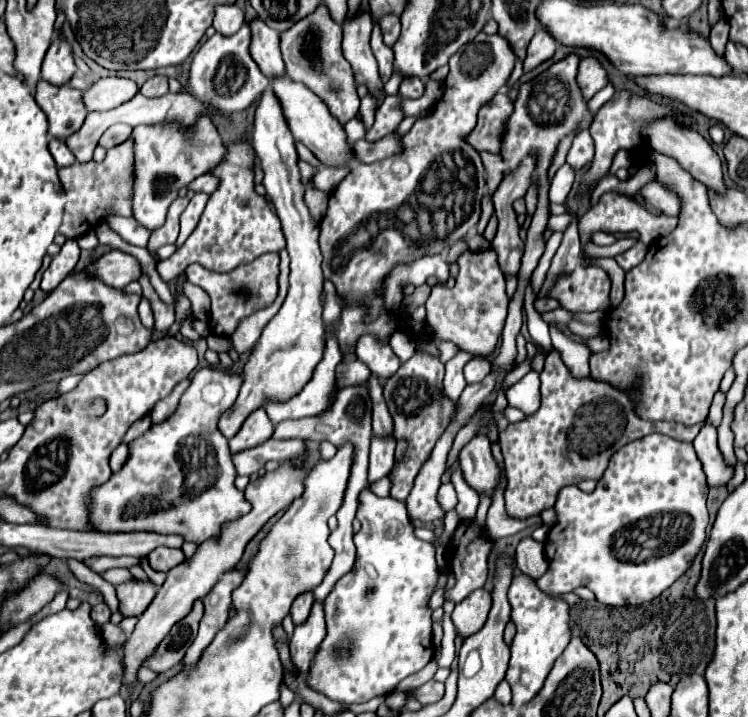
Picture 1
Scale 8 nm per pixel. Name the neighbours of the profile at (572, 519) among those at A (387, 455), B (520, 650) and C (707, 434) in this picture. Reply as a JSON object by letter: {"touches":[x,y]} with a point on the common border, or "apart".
{"A":"apart","B":{"touches":[540,588]},"C":{"touches":[700,463]}}

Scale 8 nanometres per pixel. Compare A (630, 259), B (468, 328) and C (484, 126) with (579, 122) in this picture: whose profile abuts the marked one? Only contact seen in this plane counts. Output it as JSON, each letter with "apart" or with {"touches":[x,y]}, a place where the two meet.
{"A":"apart","B":{"touches":[506,317]},"C":{"touches":[504,127]}}

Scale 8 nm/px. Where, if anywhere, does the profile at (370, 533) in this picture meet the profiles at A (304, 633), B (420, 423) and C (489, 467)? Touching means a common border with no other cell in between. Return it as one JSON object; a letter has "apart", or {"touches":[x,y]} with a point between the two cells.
{"A":{"touches":[321,641]},"B":{"touches":[396,498]},"C":"apart"}

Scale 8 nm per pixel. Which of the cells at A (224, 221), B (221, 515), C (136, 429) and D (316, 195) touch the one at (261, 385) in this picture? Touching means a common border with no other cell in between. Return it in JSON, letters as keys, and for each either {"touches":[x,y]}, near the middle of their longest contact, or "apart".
{"A":{"touches":[281,227]},"B":{"touches":[229,409]},"C":"apart","D":{"touches":[307,206]}}

